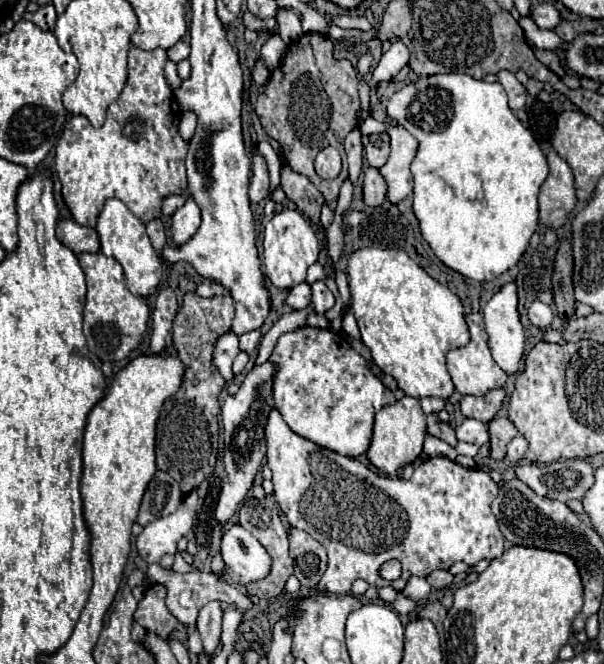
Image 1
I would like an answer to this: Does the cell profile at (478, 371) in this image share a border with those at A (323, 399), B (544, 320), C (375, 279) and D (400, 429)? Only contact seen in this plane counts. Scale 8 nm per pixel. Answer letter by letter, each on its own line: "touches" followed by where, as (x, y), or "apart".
A: apart
B: apart
C: touches (456, 347)
D: apart

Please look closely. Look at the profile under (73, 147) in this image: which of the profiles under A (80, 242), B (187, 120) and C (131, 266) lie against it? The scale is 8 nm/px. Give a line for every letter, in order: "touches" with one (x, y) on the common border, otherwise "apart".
A: touches (80, 223)
B: touches (179, 132)
C: touches (124, 204)

